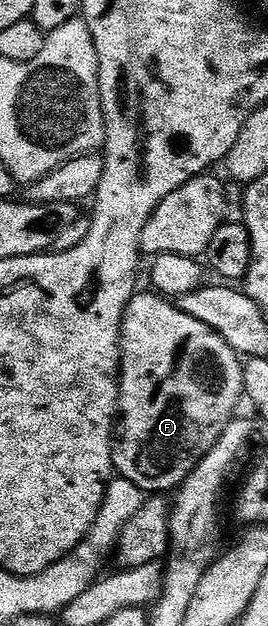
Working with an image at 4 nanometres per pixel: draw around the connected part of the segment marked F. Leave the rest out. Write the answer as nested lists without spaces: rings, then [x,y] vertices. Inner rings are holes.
[[[148,293],[149,295],[134,294],[132,301],[127,305],[125,316],[121,322],[121,370],[119,372],[119,423],[125,426],[125,432],[120,432],[119,438],[116,440],[113,448],[113,465],[116,474],[122,479],[131,481],[135,485],[139,485],[142,491],[146,493],[169,493],[181,486],[191,473],[191,469],[195,469],[195,465],[205,456],[211,449],[211,445],[215,445],[215,441],[219,441],[219,437],[223,433],[223,429],[234,418],[237,402],[243,399],[245,389],[245,373],[246,368],[243,366],[242,356],[235,353],[235,349],[231,349],[231,345],[227,345],[227,341],[223,341],[223,337],[219,337],[219,333],[215,333],[215,329],[211,329],[207,325],[203,325],[203,321],[197,321],[195,317],[189,317],[187,313],[180,311],[176,302],[170,301],[166,296],[156,293]]]

